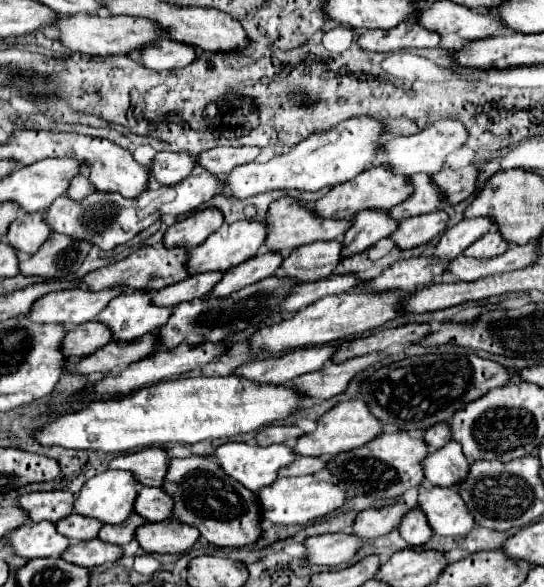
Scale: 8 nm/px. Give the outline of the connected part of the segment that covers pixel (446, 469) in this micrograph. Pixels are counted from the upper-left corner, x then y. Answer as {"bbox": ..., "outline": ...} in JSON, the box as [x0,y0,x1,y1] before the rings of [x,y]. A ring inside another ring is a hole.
{"bbox":[421,440,469,486],"outline":[[[453,440],[451,444],[445,444],[445,448],[429,452],[421,462],[421,466],[425,478],[433,486],[455,486],[457,482],[465,480],[469,472],[469,462],[461,452],[461,444]],[[441,480],[451,480],[451,482],[441,482]]]}

